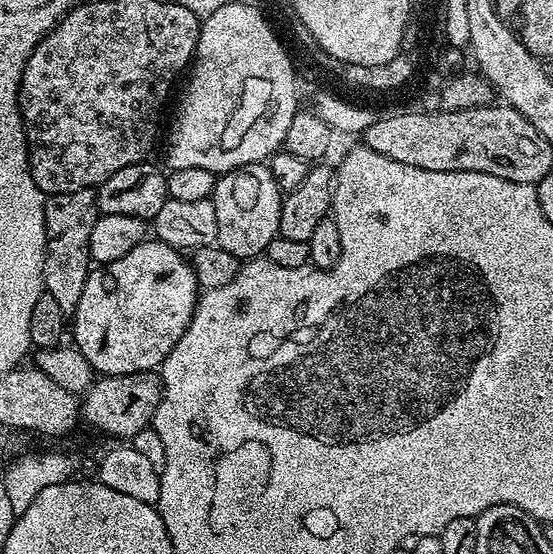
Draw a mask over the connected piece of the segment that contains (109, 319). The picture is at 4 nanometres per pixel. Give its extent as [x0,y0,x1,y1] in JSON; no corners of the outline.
[70,239,198,377]

